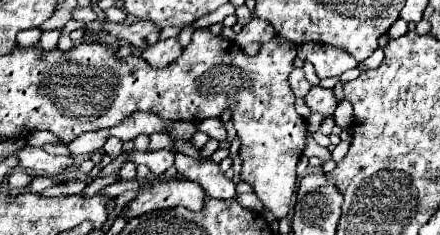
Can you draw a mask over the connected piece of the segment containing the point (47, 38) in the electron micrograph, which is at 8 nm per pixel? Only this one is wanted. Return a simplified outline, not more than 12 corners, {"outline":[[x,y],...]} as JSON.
{"outline":[[62,29],[45,30],[39,46],[43,50],[57,48]]}

